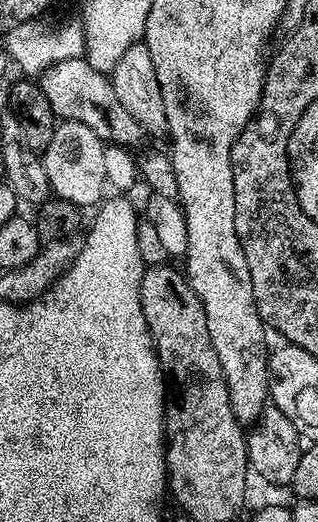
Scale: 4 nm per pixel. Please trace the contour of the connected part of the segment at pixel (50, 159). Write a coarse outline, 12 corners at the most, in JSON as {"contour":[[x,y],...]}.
{"contour":[[59,119],[41,153],[55,197],[103,199],[106,144]]}

